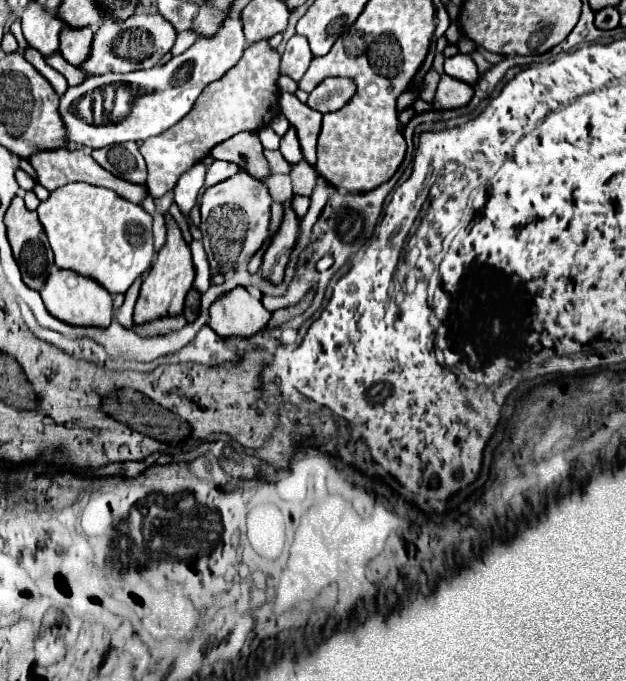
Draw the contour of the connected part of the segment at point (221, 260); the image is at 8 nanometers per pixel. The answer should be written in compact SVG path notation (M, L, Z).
M236 173L204 191L200 201L200 231L212 271L224 273L234 269L264 245L270 227L270 205L272 197L266 185L248 173Z

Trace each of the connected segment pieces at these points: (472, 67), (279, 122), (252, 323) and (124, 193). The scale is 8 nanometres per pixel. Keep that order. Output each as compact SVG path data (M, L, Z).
M458 53L454 57L448 57L444 61L444 73L448 77L460 79L462 83L470 83L470 87L474 87L476 81L478 81L478 77L480 77L478 69L476 69L476 63L472 61L472 57L470 55L462 55L462 53Z
M280 113L280 115L276 115L276 119L272 119L269 126L276 131L276 135L278 137L284 137L286 135L286 131L290 129L290 123L286 121L286 117Z
M238 287L228 295L220 297L210 307L208 325L216 331L216 335L222 335L224 339L248 339L262 331L268 325L270 317L272 315L264 309L264 305L258 299L254 299L246 289Z
M56 149L56 151L40 151L36 155L32 155L30 159L30 165L36 169L38 173L38 179L40 179L40 185L44 185L48 191L54 191L58 187L64 187L68 183L76 183L76 181L84 181L84 183L90 183L90 185L100 185L100 187L106 187L114 193L118 193L122 199L128 199L130 203L136 203L136 205L142 205L142 201L146 199L148 191L144 185L134 185L134 183L128 183L120 177L114 177L112 173L108 173L106 169L102 169L86 151L82 149Z

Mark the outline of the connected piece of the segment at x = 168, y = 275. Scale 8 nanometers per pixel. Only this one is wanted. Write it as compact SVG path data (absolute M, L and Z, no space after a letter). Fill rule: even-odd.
M166 213L164 217L166 217L166 227L168 227L166 245L160 249L160 253L156 257L156 263L152 265L146 279L142 281L142 289L140 289L136 307L134 307L134 323L136 325L144 325L144 323L160 319L160 317L182 315L184 297L190 291L192 281L194 281L194 265L192 265L190 247L182 239L182 233L180 233L176 221L170 217L170 213Z

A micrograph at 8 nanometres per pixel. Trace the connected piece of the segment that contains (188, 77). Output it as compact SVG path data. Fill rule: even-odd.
M228 17L220 31L210 39L196 39L196 43L182 55L170 59L166 65L156 65L148 71L132 73L108 73L88 77L78 87L68 87L66 95L60 99L60 115L66 123L68 139L72 145L100 149L114 143L126 141L146 141L148 137L160 135L170 125L176 125L194 105L202 89L220 79L228 69L232 69L246 49L246 39L242 33L240 17ZM84 97L94 97L94 121L86 123L74 113L76 103Z

